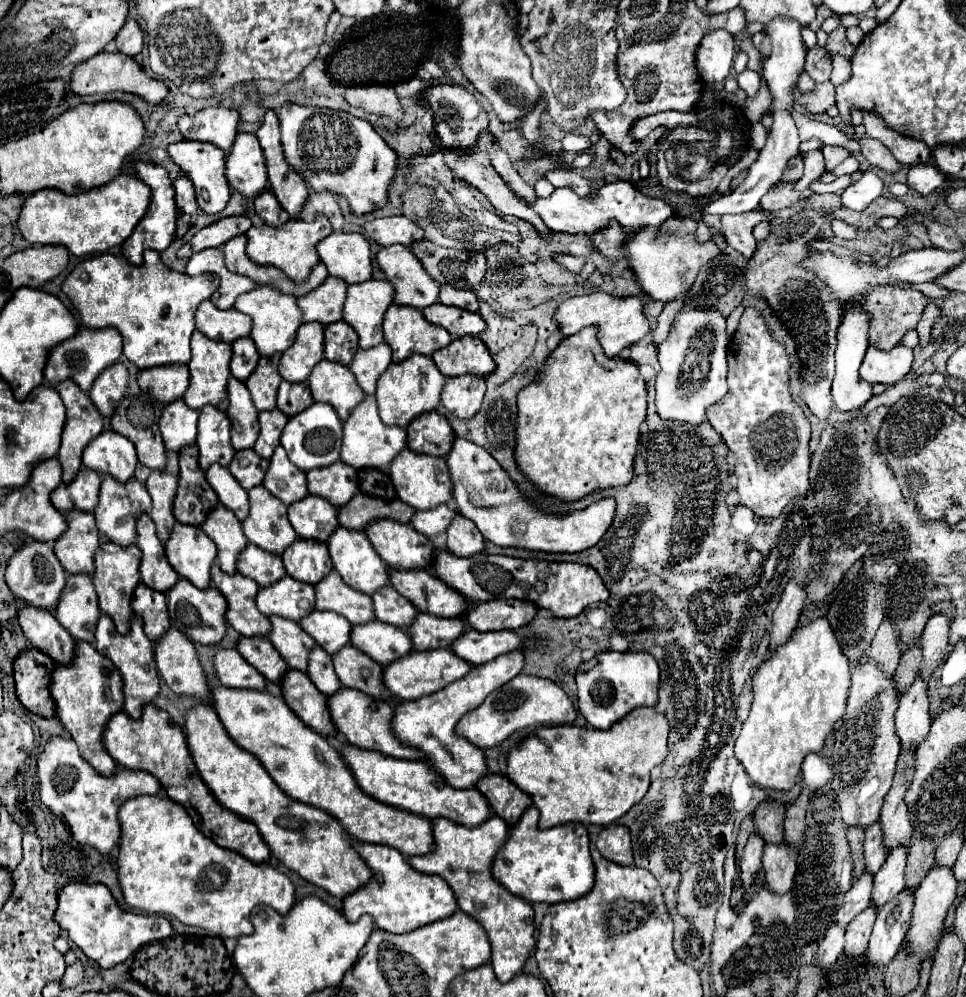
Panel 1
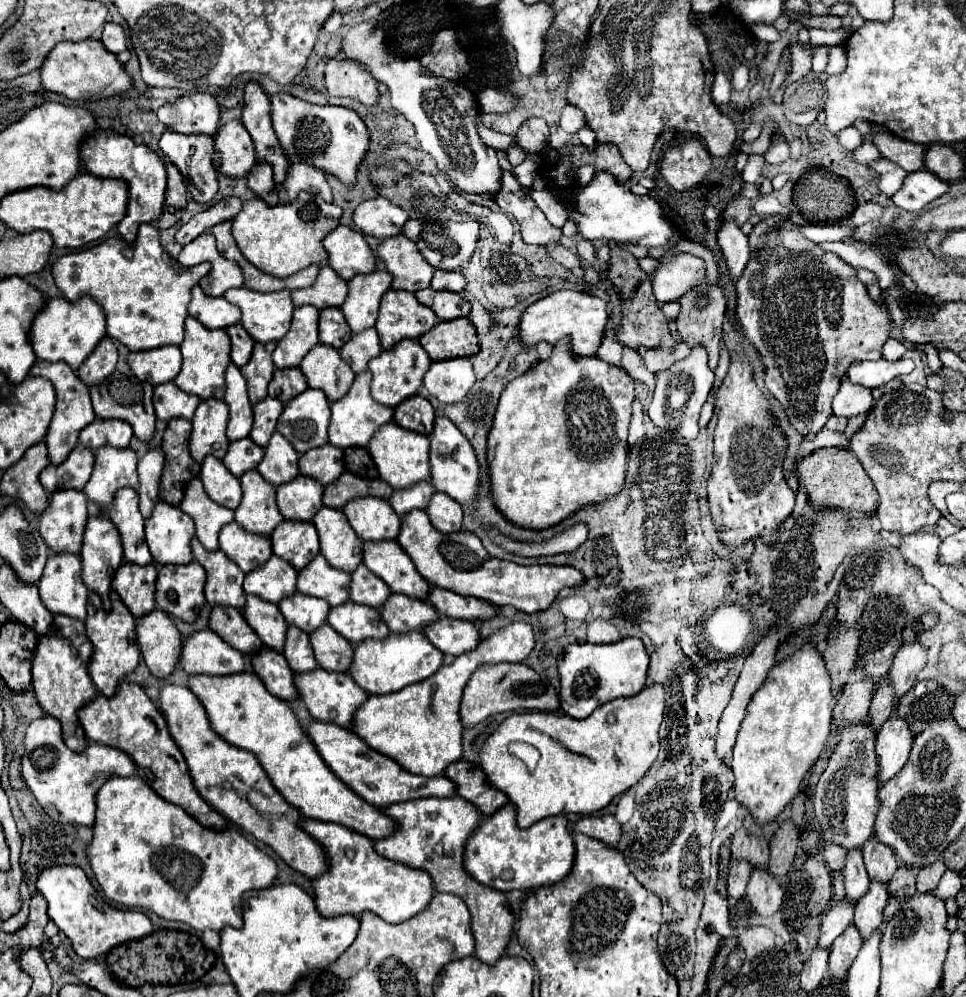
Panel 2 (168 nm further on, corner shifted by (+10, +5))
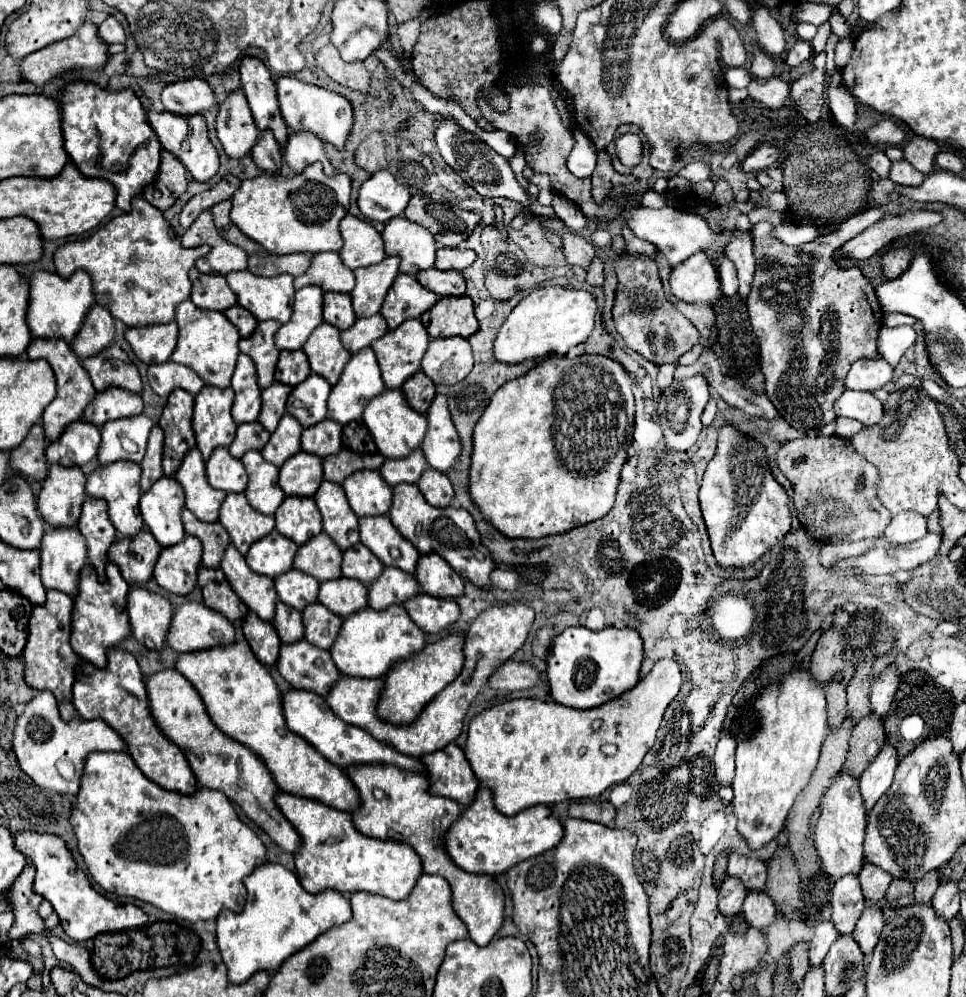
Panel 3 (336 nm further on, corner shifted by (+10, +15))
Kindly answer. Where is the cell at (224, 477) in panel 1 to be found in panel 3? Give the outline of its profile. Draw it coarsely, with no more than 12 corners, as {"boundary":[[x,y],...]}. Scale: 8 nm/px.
{"boundary":[[214,449],[206,461],[208,483],[242,493],[248,477],[240,459]]}

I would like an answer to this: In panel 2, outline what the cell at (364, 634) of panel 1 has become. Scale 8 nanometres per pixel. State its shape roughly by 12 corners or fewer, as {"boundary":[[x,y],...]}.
{"boundary":[[332,607],[326,621],[350,643],[382,639],[388,627],[374,607]]}

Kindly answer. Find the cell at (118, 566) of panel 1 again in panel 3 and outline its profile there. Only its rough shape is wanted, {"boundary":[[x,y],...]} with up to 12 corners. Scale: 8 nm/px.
{"boundary":[[88,497],[78,529],[86,539],[90,565],[106,581],[108,549],[116,529],[108,505]]}

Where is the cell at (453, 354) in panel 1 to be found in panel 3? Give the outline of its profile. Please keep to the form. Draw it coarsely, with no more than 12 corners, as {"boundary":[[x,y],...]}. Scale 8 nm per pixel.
{"boundary":[[448,297],[420,317],[432,339],[478,331],[470,297]]}

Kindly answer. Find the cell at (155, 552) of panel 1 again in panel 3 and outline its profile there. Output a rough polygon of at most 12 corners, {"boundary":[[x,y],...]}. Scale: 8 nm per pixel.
{"boundary":[[140,465],[98,467],[86,483],[120,537],[142,527]]}

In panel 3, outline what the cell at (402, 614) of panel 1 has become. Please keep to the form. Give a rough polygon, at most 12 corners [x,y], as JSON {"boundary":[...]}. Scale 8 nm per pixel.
{"boundary":[[362,543],[344,551],[342,575],[372,585],[384,565]]}

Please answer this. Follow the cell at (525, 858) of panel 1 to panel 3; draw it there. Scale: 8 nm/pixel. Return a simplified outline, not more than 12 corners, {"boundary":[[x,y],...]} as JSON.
{"boundary":[[488,787],[446,833],[452,861],[500,875],[554,849],[548,805],[502,815]]}

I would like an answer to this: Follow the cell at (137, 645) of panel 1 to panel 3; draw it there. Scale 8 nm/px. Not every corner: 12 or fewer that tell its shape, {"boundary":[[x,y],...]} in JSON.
{"boundary":[[114,563],[100,583],[86,565],[72,611],[72,647],[106,667],[130,637],[128,583]]}

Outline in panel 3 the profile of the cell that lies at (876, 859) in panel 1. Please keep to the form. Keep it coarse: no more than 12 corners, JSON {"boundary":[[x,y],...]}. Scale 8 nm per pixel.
{"boundary":[[858,875],[834,883],[832,923],[852,933],[866,907]]}

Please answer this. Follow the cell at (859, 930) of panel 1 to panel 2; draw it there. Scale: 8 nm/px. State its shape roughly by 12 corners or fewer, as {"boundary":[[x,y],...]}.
{"boundary":[[850,925],[830,947],[830,979],[846,979],[862,939]]}

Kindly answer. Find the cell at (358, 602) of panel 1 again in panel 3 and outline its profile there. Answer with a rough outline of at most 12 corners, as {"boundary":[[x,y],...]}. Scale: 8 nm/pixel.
{"boundary":[[326,533],[298,547],[294,569],[320,583],[342,577]]}

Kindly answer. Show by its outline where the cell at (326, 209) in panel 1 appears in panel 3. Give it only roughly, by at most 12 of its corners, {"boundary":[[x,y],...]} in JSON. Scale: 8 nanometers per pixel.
{"boundary":[[312,133],[288,137],[284,159],[294,173],[320,161],[326,175],[334,167],[326,159],[324,143]]}

